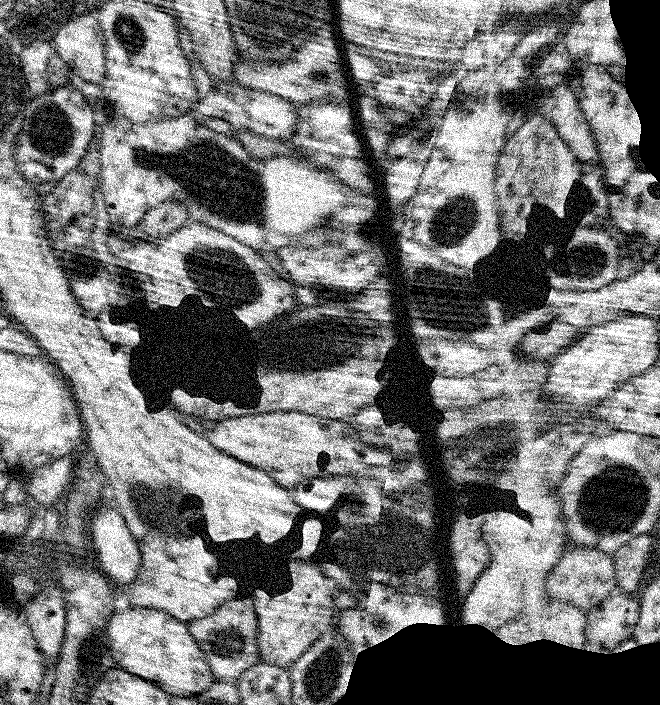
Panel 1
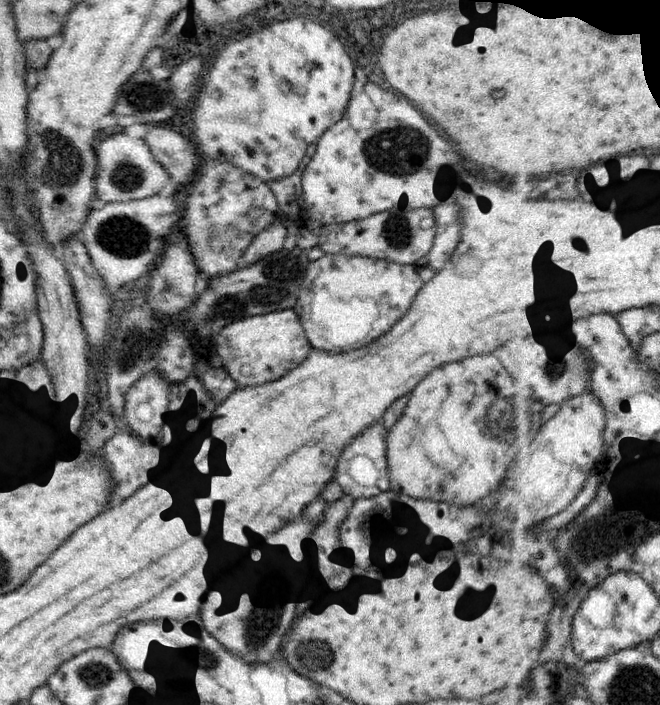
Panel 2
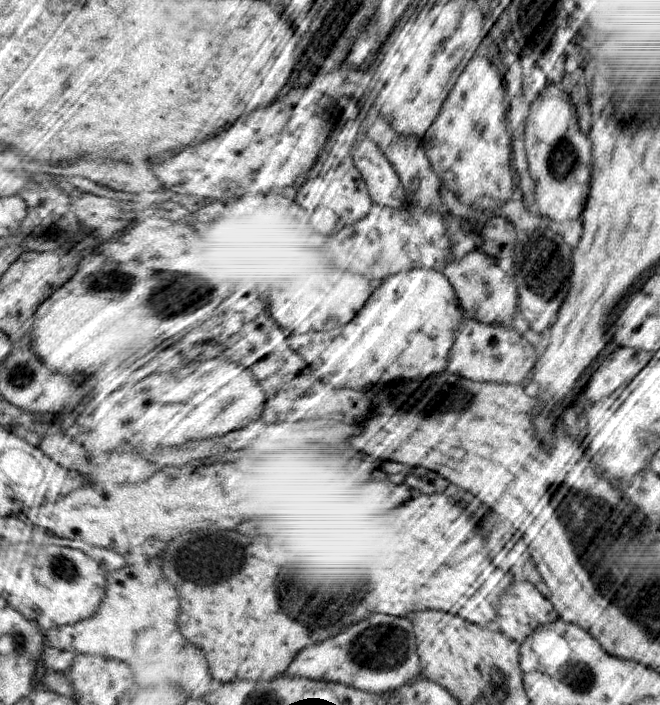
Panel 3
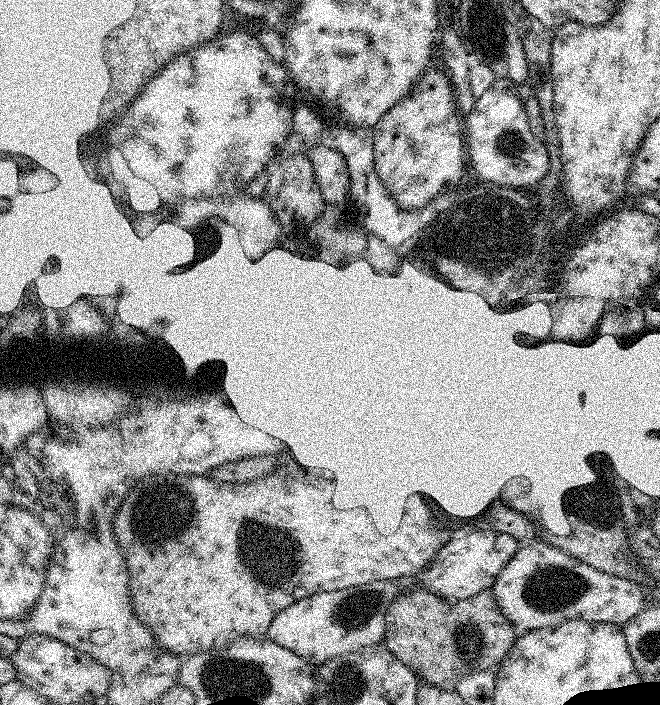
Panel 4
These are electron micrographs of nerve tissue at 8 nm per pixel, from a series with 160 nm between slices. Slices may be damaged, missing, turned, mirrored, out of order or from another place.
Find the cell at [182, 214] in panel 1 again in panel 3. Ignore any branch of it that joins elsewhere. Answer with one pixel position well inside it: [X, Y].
[484, 294]

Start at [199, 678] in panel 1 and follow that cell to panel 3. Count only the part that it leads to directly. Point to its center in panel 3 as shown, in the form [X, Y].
[619, 690]

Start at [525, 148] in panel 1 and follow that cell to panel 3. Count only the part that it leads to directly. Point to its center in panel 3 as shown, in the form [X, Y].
[29, 277]

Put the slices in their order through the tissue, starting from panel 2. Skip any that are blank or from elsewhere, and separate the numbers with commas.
2, 4, 3, 1

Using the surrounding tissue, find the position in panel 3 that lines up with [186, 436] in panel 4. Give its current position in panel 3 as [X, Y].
[216, 501]

